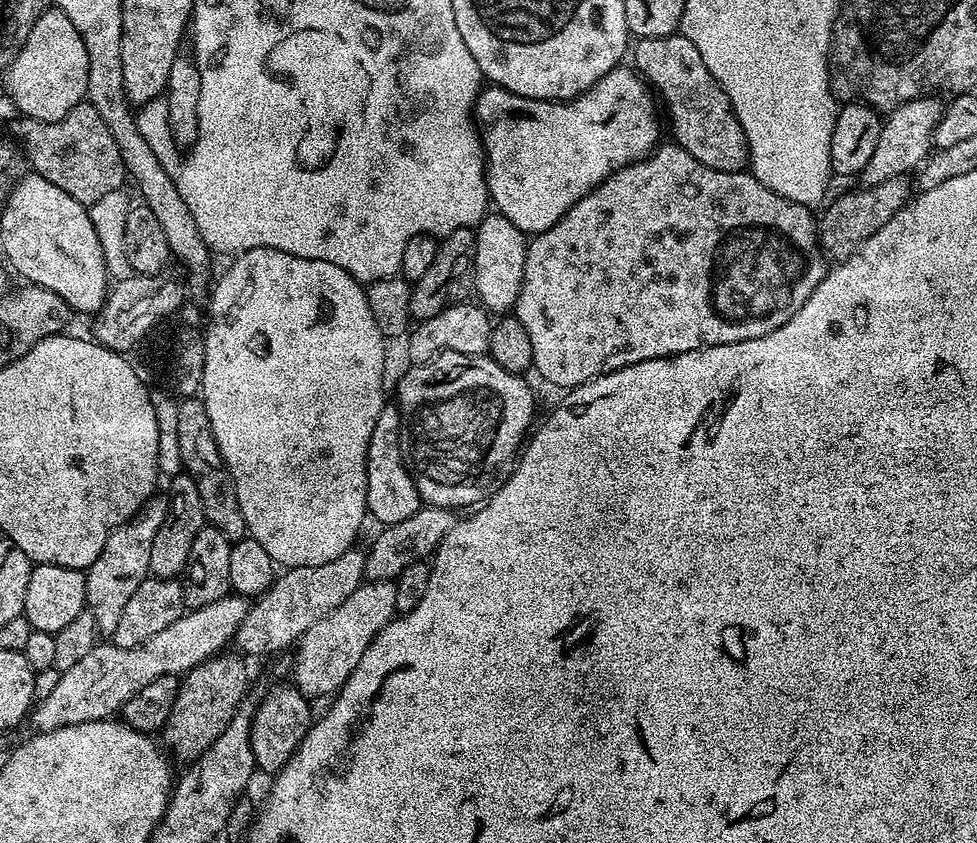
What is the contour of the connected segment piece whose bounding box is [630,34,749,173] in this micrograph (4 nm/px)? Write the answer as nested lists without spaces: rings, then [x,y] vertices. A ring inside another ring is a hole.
[[[682,34],[640,38],[635,41],[630,56],[636,59],[635,71],[648,81],[651,91],[662,101],[662,112],[668,115],[668,128],[672,131],[671,139],[679,148],[698,158],[702,166],[710,166],[710,170],[743,172],[749,167],[742,122],[738,122],[734,106],[730,98],[726,98],[726,90],[722,90],[714,74],[706,70],[706,62],[702,62],[702,54],[698,54],[690,38]]]

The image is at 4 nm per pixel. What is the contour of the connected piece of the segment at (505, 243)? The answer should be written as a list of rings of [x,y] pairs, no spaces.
[[[495,210],[489,211],[484,219],[477,223],[474,231],[476,247],[472,250],[474,254],[472,287],[475,299],[489,313],[511,313],[518,302],[518,294],[522,290],[522,278],[526,270],[526,254],[528,253],[526,233],[518,230],[518,226],[510,222],[510,218],[506,218]]]

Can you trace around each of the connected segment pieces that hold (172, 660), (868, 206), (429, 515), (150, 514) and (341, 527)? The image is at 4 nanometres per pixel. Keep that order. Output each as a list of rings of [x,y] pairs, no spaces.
[[[229,594],[210,606],[185,611],[184,615],[170,622],[166,630],[133,648],[120,648],[111,642],[97,643],[86,658],[70,666],[70,670],[61,672],[58,686],[54,686],[51,694],[33,707],[30,724],[32,720],[36,732],[53,732],[62,726],[115,717],[124,703],[150,686],[150,682],[163,676],[180,676],[227,649],[242,626],[249,607],[249,597]]]
[[[895,176],[886,182],[859,186],[853,192],[838,197],[832,205],[829,203],[823,209],[824,217],[821,215],[818,220],[820,247],[825,257],[832,259],[833,256],[836,262],[850,258],[850,254],[870,238],[870,234],[882,230],[882,226],[886,226],[886,222],[890,222],[890,218],[894,218],[894,214],[908,203],[910,191],[907,183],[909,181],[905,177]]]
[[[422,506],[403,522],[383,525],[372,544],[372,549],[367,549],[364,557],[364,580],[395,581],[406,565],[415,564],[421,558],[431,557],[457,519],[457,513],[453,509]]]
[[[160,494],[153,495],[131,520],[112,531],[110,538],[106,538],[106,546],[102,546],[102,554],[98,554],[98,558],[94,558],[92,565],[84,572],[84,602],[86,610],[94,618],[97,633],[112,633],[114,626],[118,626],[118,621],[122,619],[122,610],[126,602],[130,602],[134,590],[138,590],[138,586],[149,579],[148,567],[154,534],[158,534],[158,526],[162,526],[167,513],[167,499],[163,495],[160,497]]]
[[[255,248],[249,252],[239,253],[233,260],[236,261],[221,274],[220,281],[217,284],[215,281],[214,287],[207,297],[207,299],[209,298],[208,329],[203,329],[202,332],[205,344],[205,368],[202,370],[200,384],[200,392],[206,406],[206,414],[210,414],[210,426],[214,430],[214,438],[218,442],[218,450],[222,454],[224,464],[232,476],[234,490],[238,494],[238,506],[242,510],[242,518],[248,527],[247,535],[251,539],[256,540],[258,546],[262,546],[262,550],[266,550],[266,554],[270,554],[272,563],[281,569],[287,570],[289,568],[297,568],[298,566],[322,566],[322,562],[334,562],[334,558],[338,558],[343,552],[348,551],[349,548],[357,543],[356,535],[359,534],[360,527],[363,526],[364,520],[366,521],[368,516],[368,507],[366,506],[366,454],[370,446],[370,434],[374,434],[374,422],[378,422],[378,414],[386,403],[386,397],[384,397],[386,381],[383,378],[383,348],[386,337],[380,332],[374,320],[374,314],[370,312],[370,306],[367,305],[365,289],[362,287],[361,281],[356,280],[346,270],[342,270],[342,266],[334,266],[334,262],[298,258],[273,248]]]

